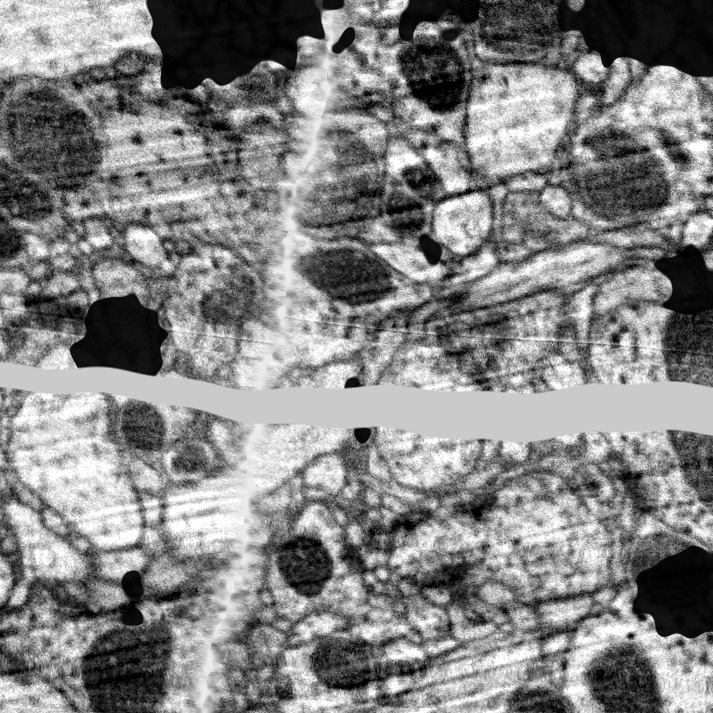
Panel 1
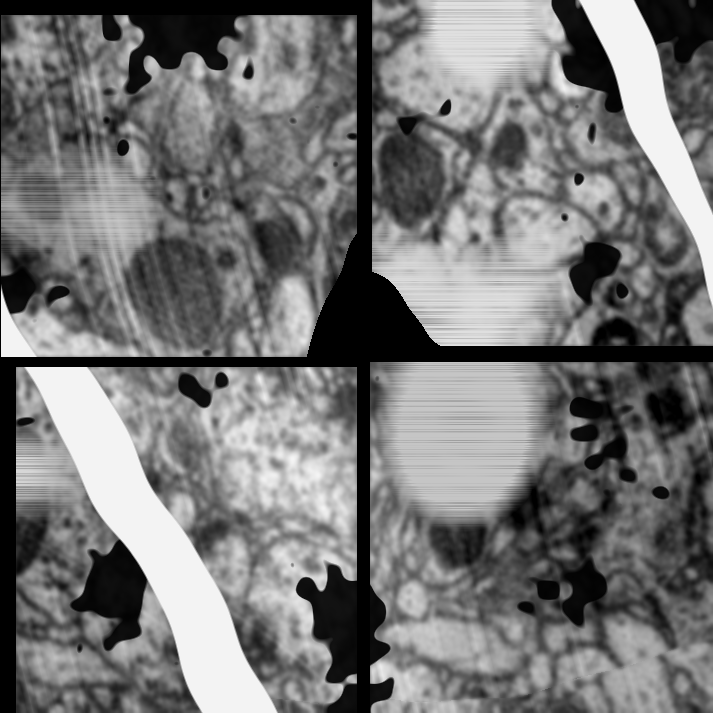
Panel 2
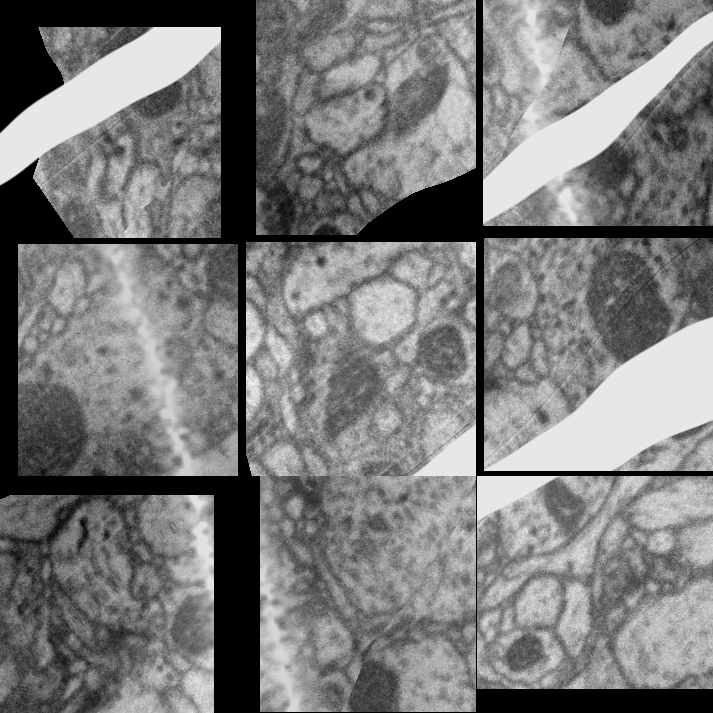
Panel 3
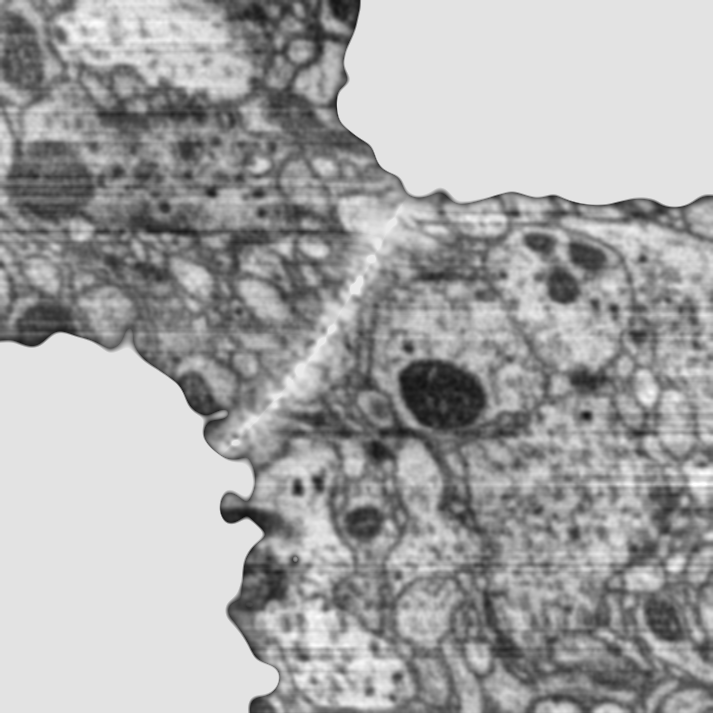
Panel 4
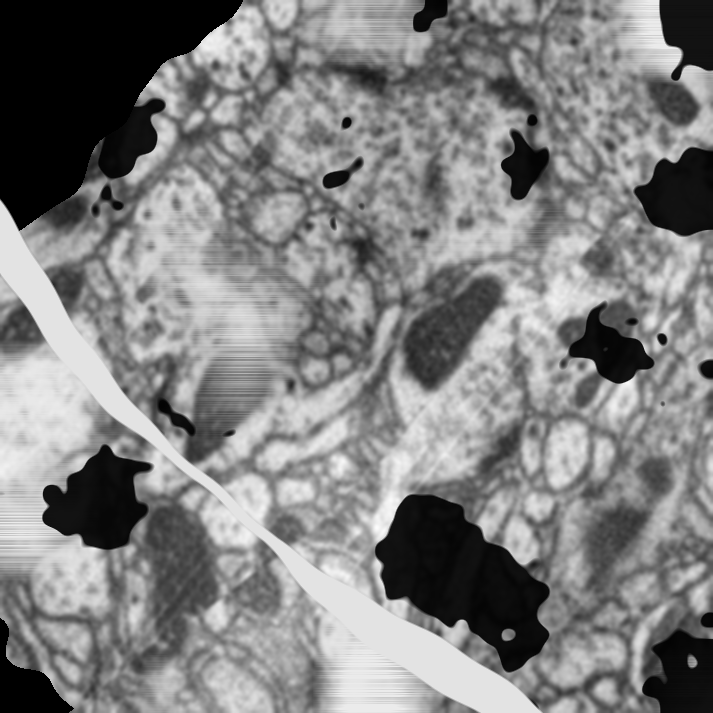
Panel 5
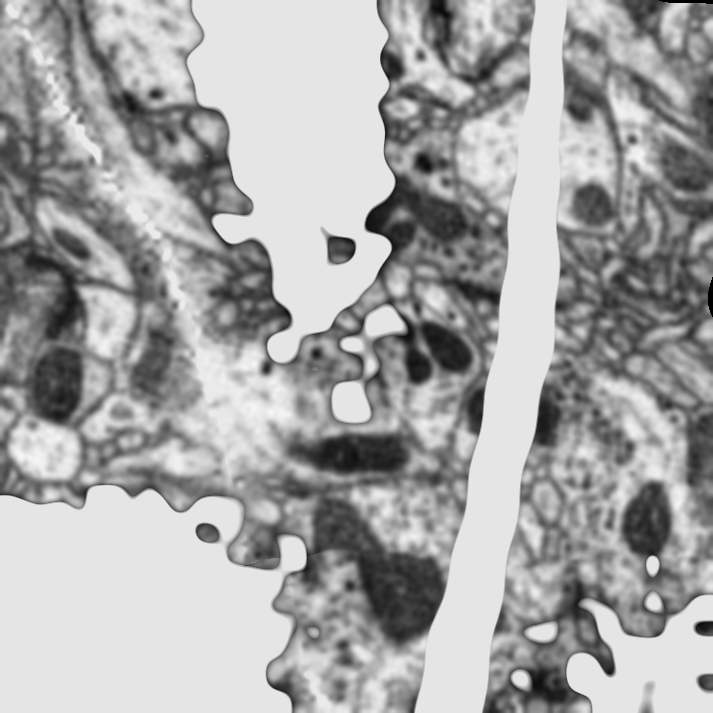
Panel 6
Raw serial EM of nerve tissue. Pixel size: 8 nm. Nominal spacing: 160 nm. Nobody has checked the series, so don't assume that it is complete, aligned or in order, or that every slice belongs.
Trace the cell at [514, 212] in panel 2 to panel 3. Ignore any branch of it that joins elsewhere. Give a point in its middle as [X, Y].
[345, 123]

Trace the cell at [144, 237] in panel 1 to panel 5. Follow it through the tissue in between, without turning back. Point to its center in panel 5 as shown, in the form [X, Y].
[349, 578]

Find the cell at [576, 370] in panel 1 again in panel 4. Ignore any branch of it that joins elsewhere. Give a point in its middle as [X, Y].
[644, 385]

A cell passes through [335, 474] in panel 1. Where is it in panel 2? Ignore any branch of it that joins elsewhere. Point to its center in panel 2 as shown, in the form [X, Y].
[411, 598]

